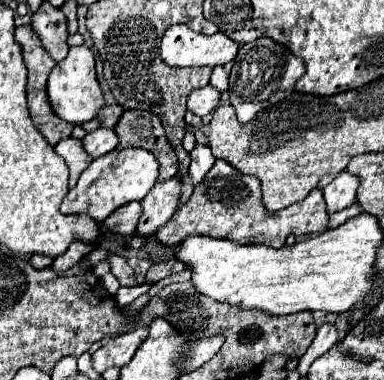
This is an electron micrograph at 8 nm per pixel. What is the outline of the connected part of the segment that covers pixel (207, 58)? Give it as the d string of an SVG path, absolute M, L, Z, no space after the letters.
M166 30L160 42L160 56L168 66L224 66L236 58L238 44L226 34L196 34L192 30Z

